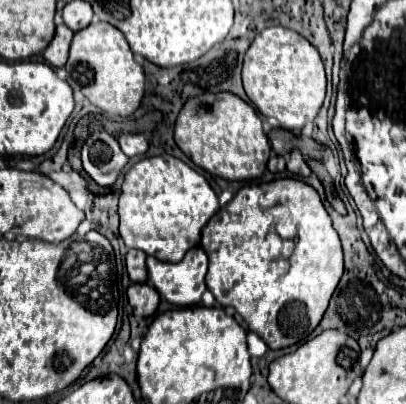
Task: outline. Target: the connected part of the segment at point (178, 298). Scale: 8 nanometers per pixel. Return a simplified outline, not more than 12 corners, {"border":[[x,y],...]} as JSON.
{"border":[[207,254],[177,264],[147,256],[149,282],[175,306],[201,302]]}

